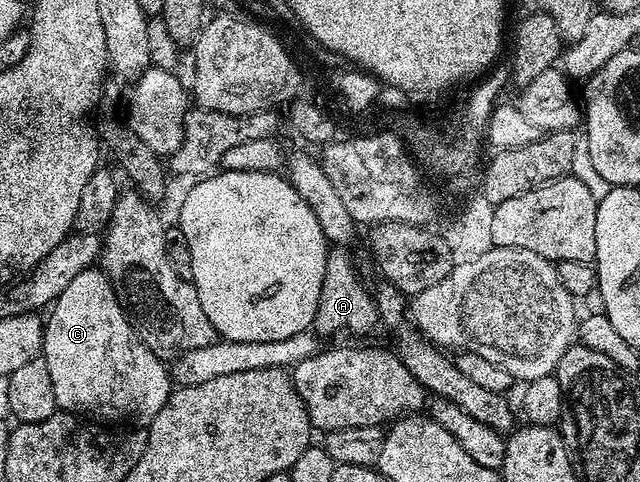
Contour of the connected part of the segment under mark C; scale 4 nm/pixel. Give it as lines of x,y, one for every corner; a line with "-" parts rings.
92,266
79,273
79,277
72,279
71,285
67,285
63,293
59,293
47,314
49,319
47,315
44,320
43,358
51,373
51,386
55,389
58,408
78,417
100,417
117,425
148,425
155,413
159,413
159,409
163,409
163,405
169,400
171,371
166,364
165,367
161,364
164,363
162,356
152,351
129,324
125,310
117,300
115,289
104,271

